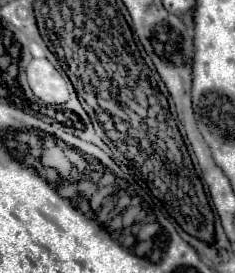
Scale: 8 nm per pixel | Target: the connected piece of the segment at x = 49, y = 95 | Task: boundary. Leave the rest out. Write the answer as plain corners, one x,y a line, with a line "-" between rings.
45,58
33,60
27,66
27,80
33,94
45,104
65,104
69,100
69,90
63,76

